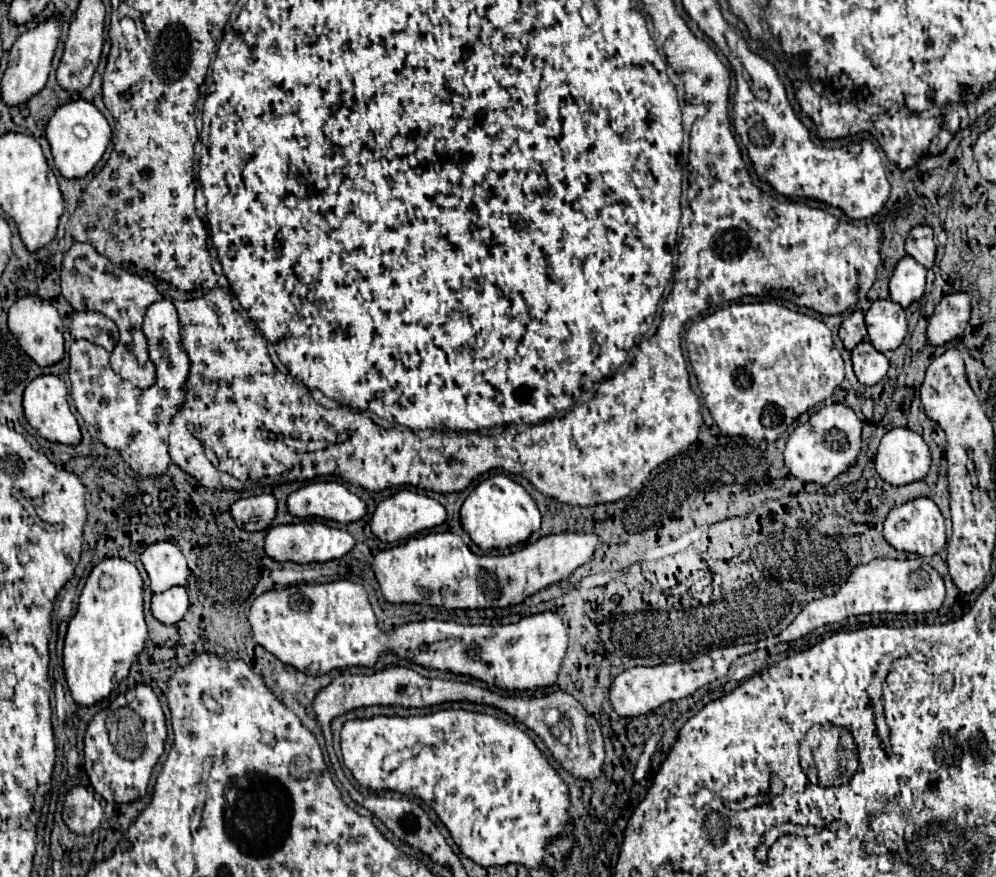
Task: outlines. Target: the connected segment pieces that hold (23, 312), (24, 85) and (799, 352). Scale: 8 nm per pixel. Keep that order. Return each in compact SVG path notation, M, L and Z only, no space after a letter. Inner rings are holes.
M25 296L19 298L9 308L9 330L17 338L19 346L37 362L39 366L51 366L63 360L63 320L55 306L49 300L41 300L39 296Z
M53 16L41 24L37 24L33 30L27 30L17 38L9 52L9 64L1 78L1 100L7 106L23 106L27 104L37 92L43 90L47 84L47 74L51 68L51 60L59 42L59 16Z
M729 304L697 320L685 338L705 406L725 436L775 442L801 414L831 396L845 378L831 330L819 318L781 304Z

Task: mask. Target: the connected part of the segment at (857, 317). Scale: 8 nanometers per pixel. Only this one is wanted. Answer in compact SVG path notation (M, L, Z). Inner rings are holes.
M851 312L841 328L839 328L839 338L845 346L845 350L853 350L859 342L863 342L867 338L867 328L865 328L865 320L863 320L863 312Z

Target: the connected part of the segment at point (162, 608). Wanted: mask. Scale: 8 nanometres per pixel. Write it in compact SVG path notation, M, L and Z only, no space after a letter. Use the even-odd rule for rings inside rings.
M183 586L169 588L161 594L155 594L151 602L153 616L163 624L177 624L185 616L187 608L189 608L189 598Z

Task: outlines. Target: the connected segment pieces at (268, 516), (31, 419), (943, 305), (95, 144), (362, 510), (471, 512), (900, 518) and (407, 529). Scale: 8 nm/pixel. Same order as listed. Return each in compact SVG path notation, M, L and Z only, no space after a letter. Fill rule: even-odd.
M271 494L241 498L231 506L231 514L235 524L247 532L267 530L271 520L275 518L277 500Z
M37 376L23 394L23 408L25 408L25 418L27 422L37 430L39 436L43 436L49 442L59 442L59 444L79 444L81 442L81 430L77 424L77 418L69 410L67 402L67 388L65 382L59 376Z
M955 292L945 296L927 324L927 342L931 346L943 346L955 338L959 338L969 322L971 300L963 292Z
M77 100L77 102L69 102L69 104L61 106L53 114L53 118L49 120L49 124L45 128L45 136L51 146L53 162L55 162L57 170L61 172L61 176L83 178L93 170L93 166L101 160L105 148L109 146L111 126L93 104L89 104L85 100Z
M311 482L293 492L287 504L293 516L319 516L341 524L357 522L367 514L365 502L339 482Z
M497 474L481 480L467 496L461 506L461 524L481 550L505 550L537 534L541 526L541 514L535 500L525 492L521 484L513 482L503 474Z
M909 500L903 506L897 506L889 512L887 520L885 520L885 528L883 528L885 540L895 548L895 550L903 550L903 552L915 552L919 556L933 556L937 552L943 550L945 546L945 522L943 516L937 508L937 504L933 500Z
M401 490L395 496L389 496L383 502L379 502L379 506L371 518L371 530L383 542L397 542L397 540L405 540L421 530L429 530L429 528L443 524L445 516L447 516L445 508L437 500L433 500L425 494L411 492L411 490Z

